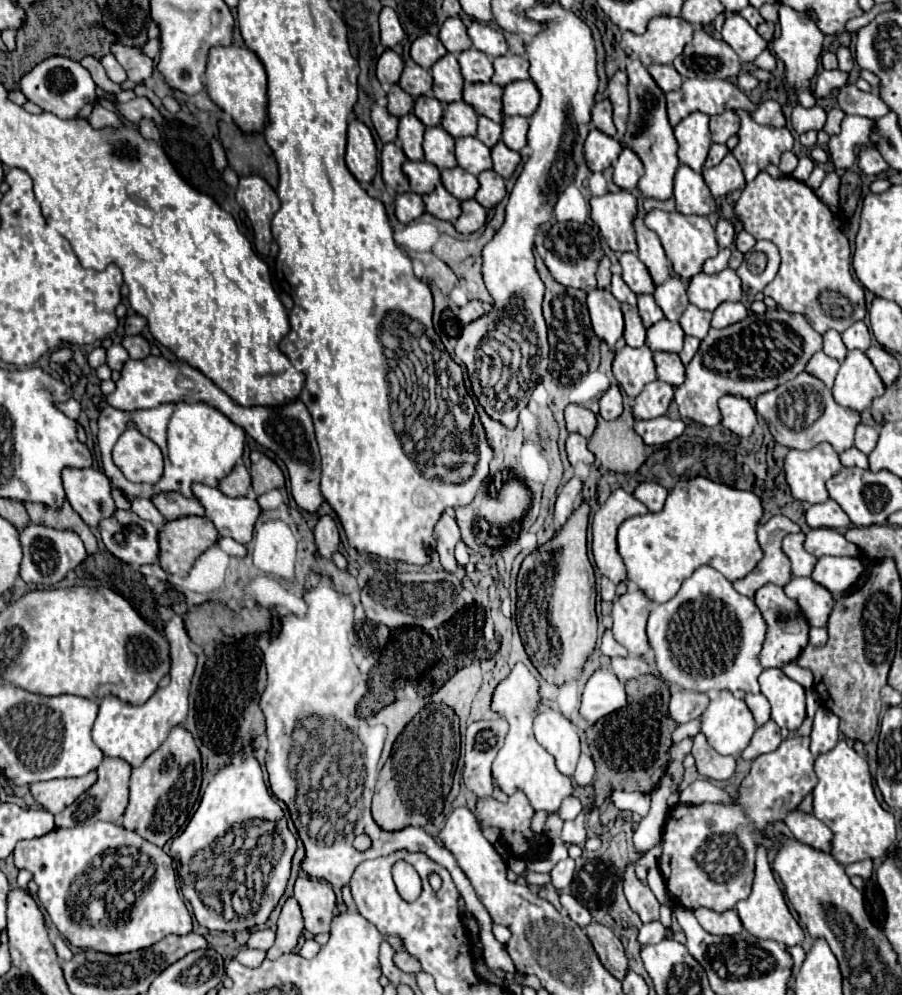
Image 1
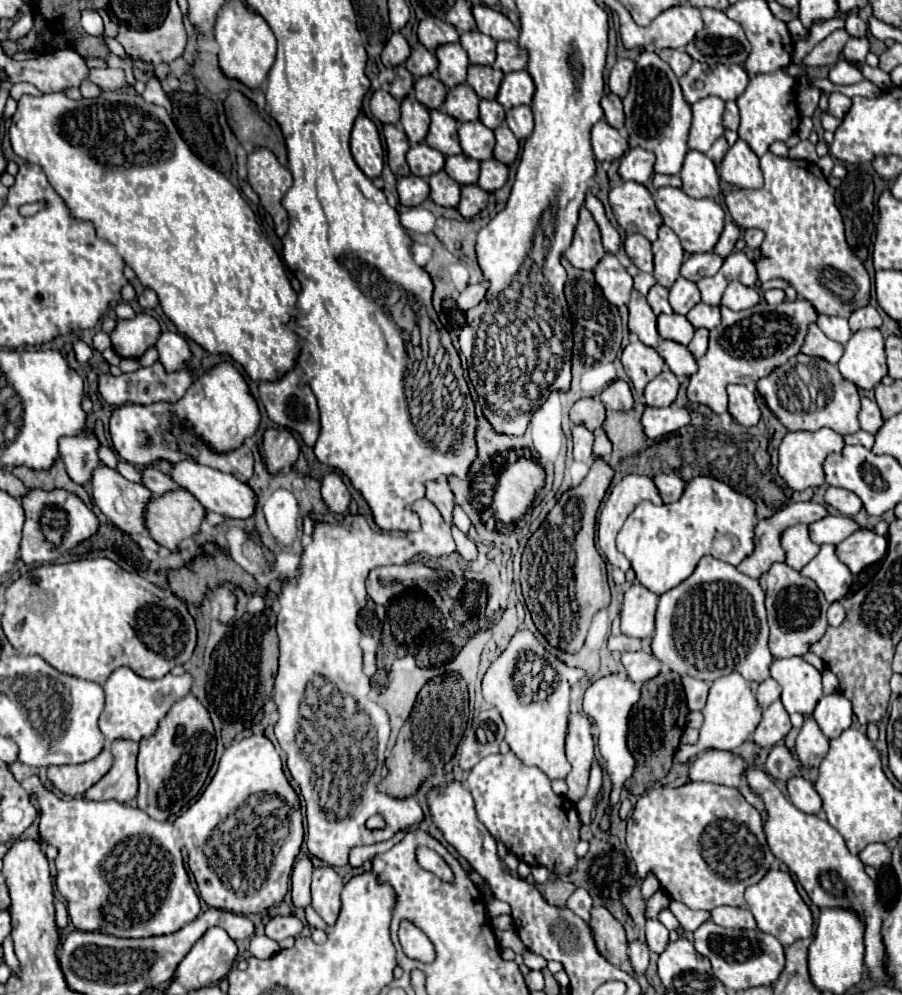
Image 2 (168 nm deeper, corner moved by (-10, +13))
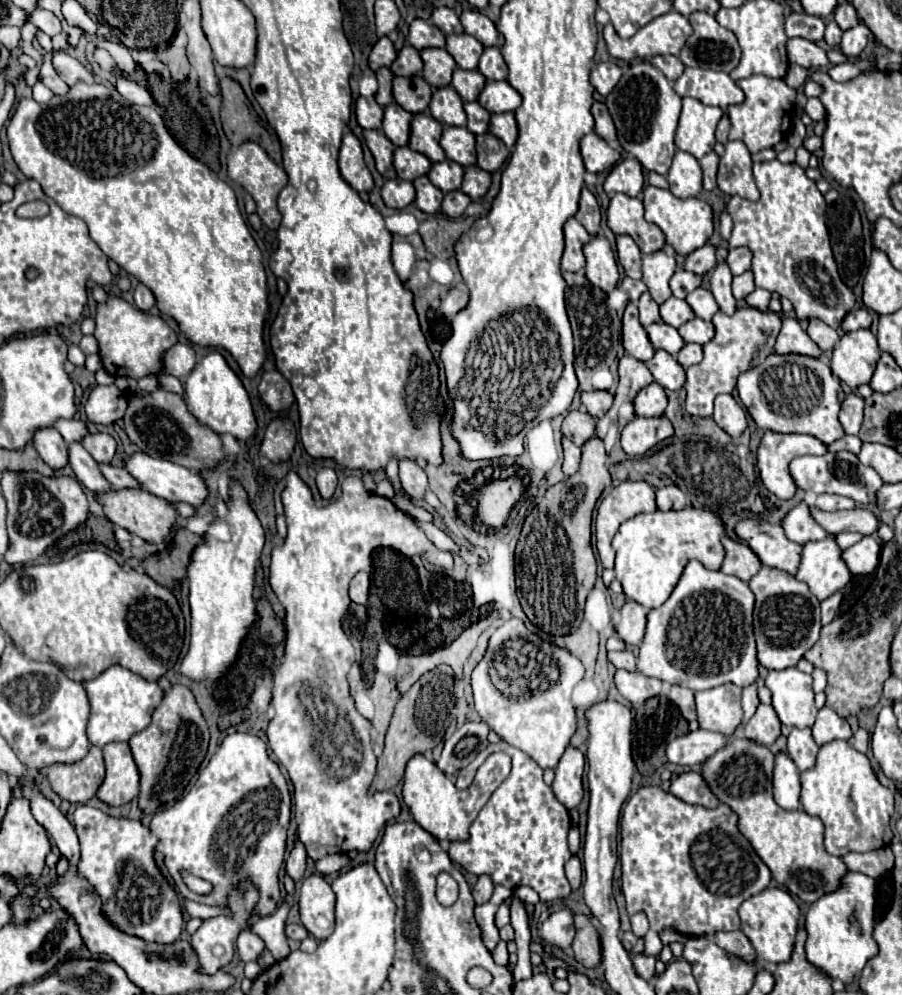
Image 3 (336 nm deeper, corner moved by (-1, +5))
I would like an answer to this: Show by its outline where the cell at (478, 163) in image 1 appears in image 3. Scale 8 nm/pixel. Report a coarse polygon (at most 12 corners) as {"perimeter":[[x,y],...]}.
{"perimeter":[[446,125],[440,145],[462,167],[476,165],[476,139]]}

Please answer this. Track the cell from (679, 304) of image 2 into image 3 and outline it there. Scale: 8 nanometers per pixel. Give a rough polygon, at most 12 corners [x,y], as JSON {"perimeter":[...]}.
{"perimeter":[[670,297],[660,317],[672,327],[694,319],[684,299]]}

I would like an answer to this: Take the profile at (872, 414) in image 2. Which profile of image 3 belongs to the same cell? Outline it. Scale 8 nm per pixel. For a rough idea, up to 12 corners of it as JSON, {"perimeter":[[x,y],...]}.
{"perimeter":[[848,393],[842,401],[840,423],[848,435],[858,435],[864,399]]}

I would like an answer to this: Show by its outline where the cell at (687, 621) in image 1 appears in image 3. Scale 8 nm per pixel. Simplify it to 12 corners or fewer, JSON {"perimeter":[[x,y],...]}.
{"perimeter":[[688,561],[648,613],[638,671],[754,683],[748,583]]}

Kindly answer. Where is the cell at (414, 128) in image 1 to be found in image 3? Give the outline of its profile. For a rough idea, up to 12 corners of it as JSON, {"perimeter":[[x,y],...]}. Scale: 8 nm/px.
{"perimeter":[[384,107],[382,129],[396,147],[408,145],[412,113]]}

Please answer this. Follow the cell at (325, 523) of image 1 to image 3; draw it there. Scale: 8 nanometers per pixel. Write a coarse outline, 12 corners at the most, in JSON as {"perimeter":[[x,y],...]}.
{"perimeter":[[324,467],[316,485],[324,499],[330,499],[336,491],[336,471]]}

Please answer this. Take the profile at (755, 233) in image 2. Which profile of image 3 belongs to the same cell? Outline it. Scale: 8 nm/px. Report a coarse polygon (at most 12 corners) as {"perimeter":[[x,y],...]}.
{"perimeter":[[736,247],[726,257],[734,275],[750,269],[752,251]]}

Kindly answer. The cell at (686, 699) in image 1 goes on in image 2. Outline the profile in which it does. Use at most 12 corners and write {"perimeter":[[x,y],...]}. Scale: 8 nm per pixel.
{"perimeter":[[683,677],[689,711],[703,709],[709,683]]}

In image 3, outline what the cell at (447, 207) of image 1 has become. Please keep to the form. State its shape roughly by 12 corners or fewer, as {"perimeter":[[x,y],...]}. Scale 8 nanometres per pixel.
{"perimeter":[[426,175],[412,183],[416,207],[438,213],[444,193]]}

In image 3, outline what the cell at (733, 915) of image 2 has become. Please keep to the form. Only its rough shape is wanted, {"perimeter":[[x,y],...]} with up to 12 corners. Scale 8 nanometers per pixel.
{"perimeter":[[742,931],[716,933],[720,949],[744,961],[756,951]]}

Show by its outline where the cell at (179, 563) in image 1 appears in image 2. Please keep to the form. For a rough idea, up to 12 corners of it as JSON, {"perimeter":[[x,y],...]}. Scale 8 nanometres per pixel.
{"perimeter":[[189,491],[147,507],[151,537],[171,553],[199,533],[205,507]]}

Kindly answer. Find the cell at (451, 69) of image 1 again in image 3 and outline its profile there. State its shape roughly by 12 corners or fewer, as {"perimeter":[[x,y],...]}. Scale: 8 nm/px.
{"perimeter":[[422,49],[422,77],[450,85],[456,61],[446,49]]}

